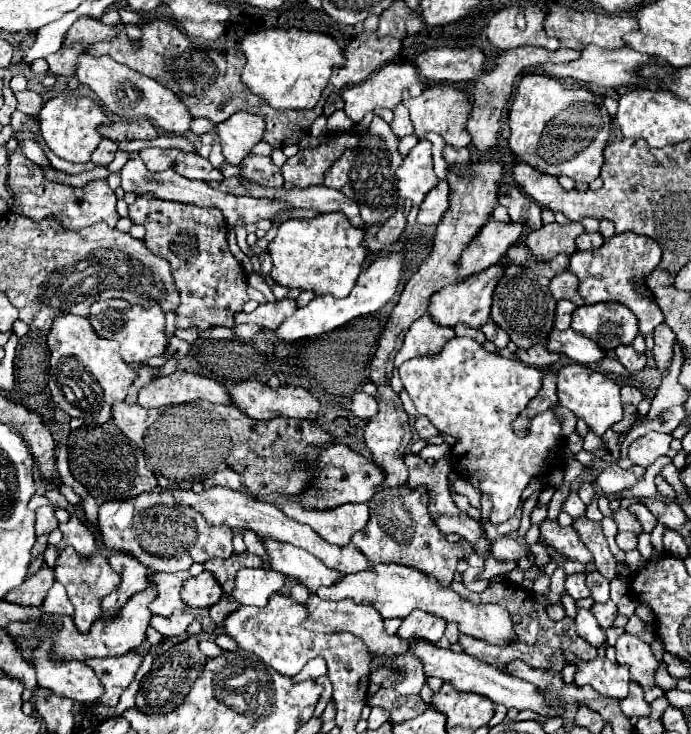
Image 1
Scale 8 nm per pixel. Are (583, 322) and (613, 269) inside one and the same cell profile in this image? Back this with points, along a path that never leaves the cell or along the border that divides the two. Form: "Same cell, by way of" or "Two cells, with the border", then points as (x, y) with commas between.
Two cells, with the border (585, 303), (597, 304), (600, 302), (620, 302), (620, 304), (624, 304), (624, 306), (627, 306), (636, 315), (637, 321), (639, 322), (639, 333)

